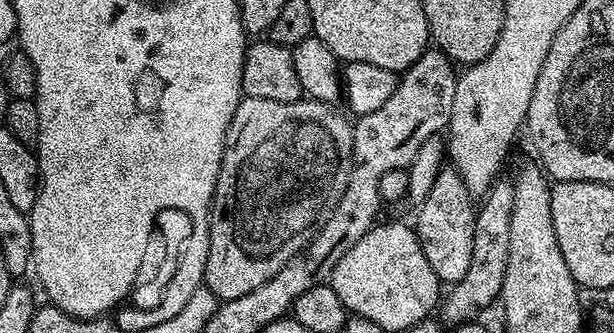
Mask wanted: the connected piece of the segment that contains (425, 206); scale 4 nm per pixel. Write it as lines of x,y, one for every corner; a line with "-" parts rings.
451,165
442,167
431,193
420,203
415,222
417,239
431,269
435,269
442,284
452,285
463,281
467,269
471,269
471,245
475,233
475,203
465,186
461,183
461,174

